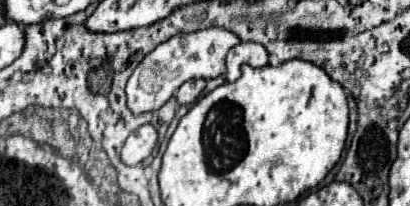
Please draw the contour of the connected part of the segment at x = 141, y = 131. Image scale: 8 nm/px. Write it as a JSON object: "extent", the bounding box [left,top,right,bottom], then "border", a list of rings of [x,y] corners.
{"extent":[121,124,157,166],"border":[[[145,124],[137,128],[125,142],[121,150],[121,162],[127,166],[141,164],[147,156],[151,156],[153,148],[157,144],[157,130],[151,124]]]}

